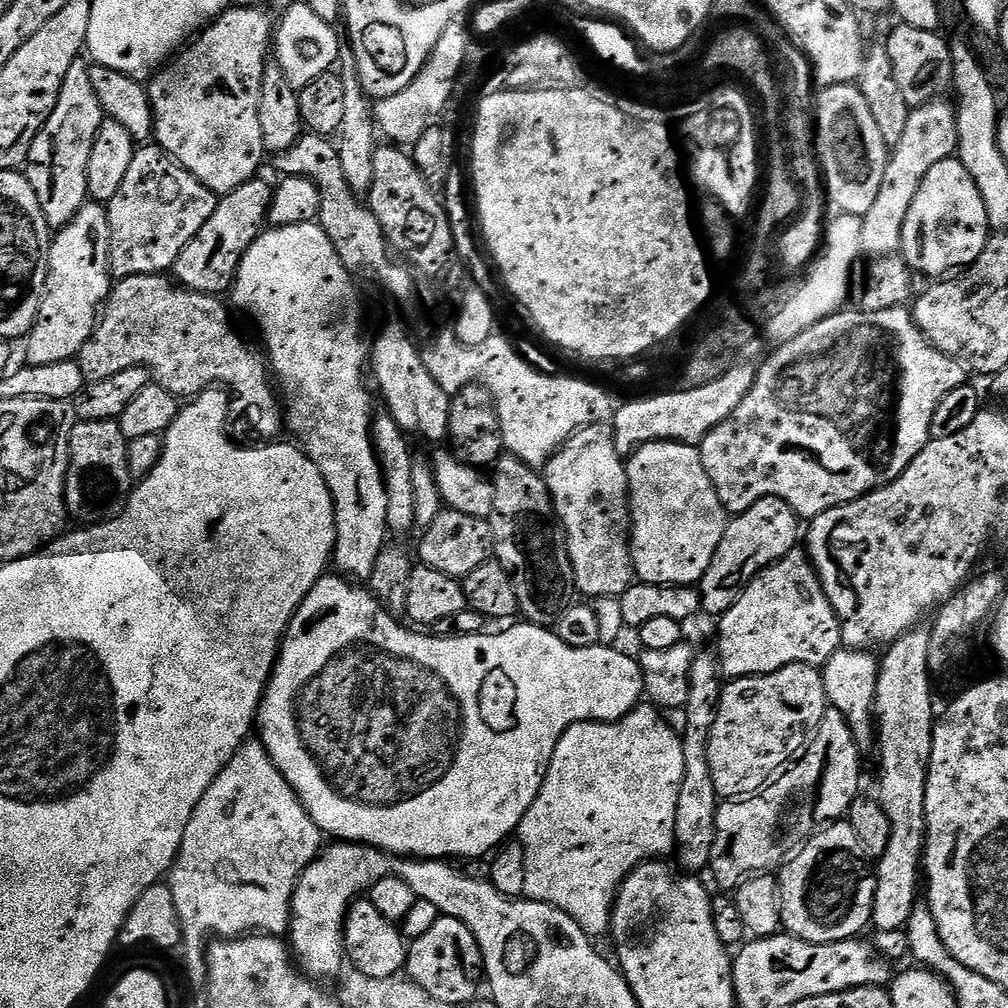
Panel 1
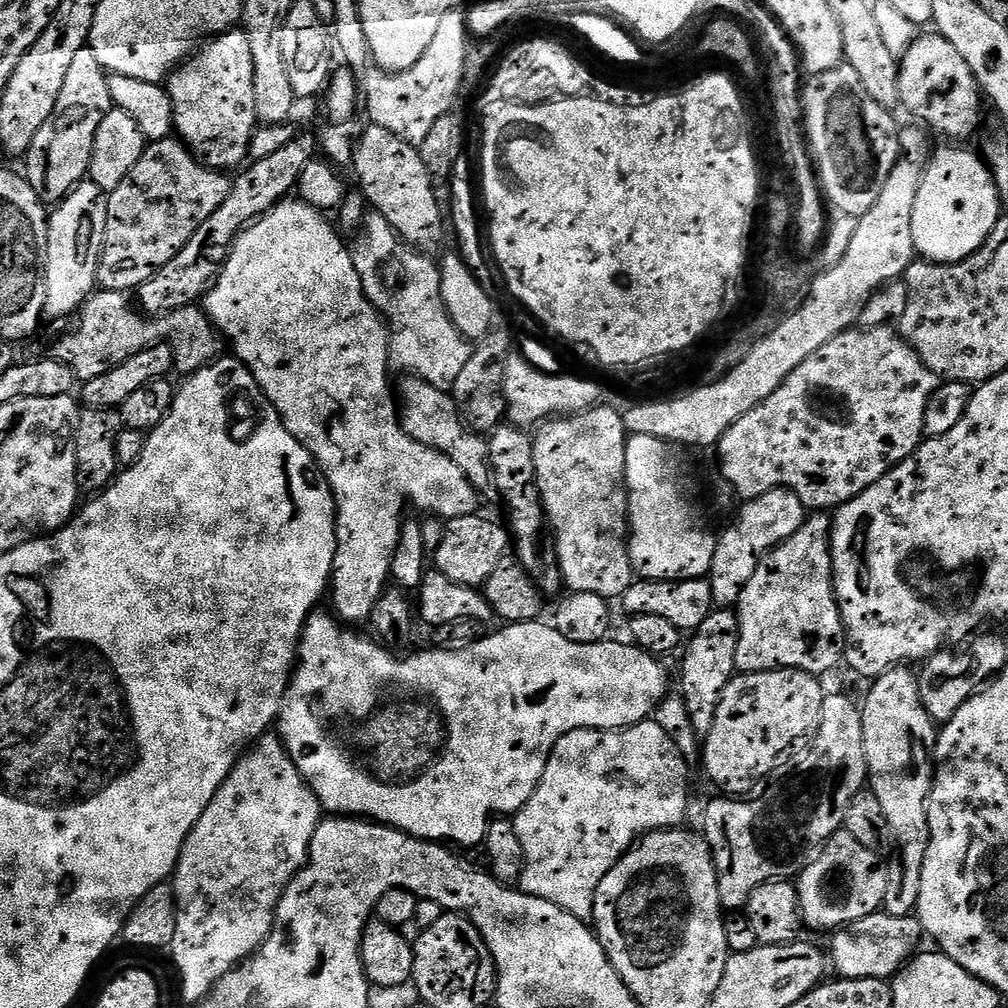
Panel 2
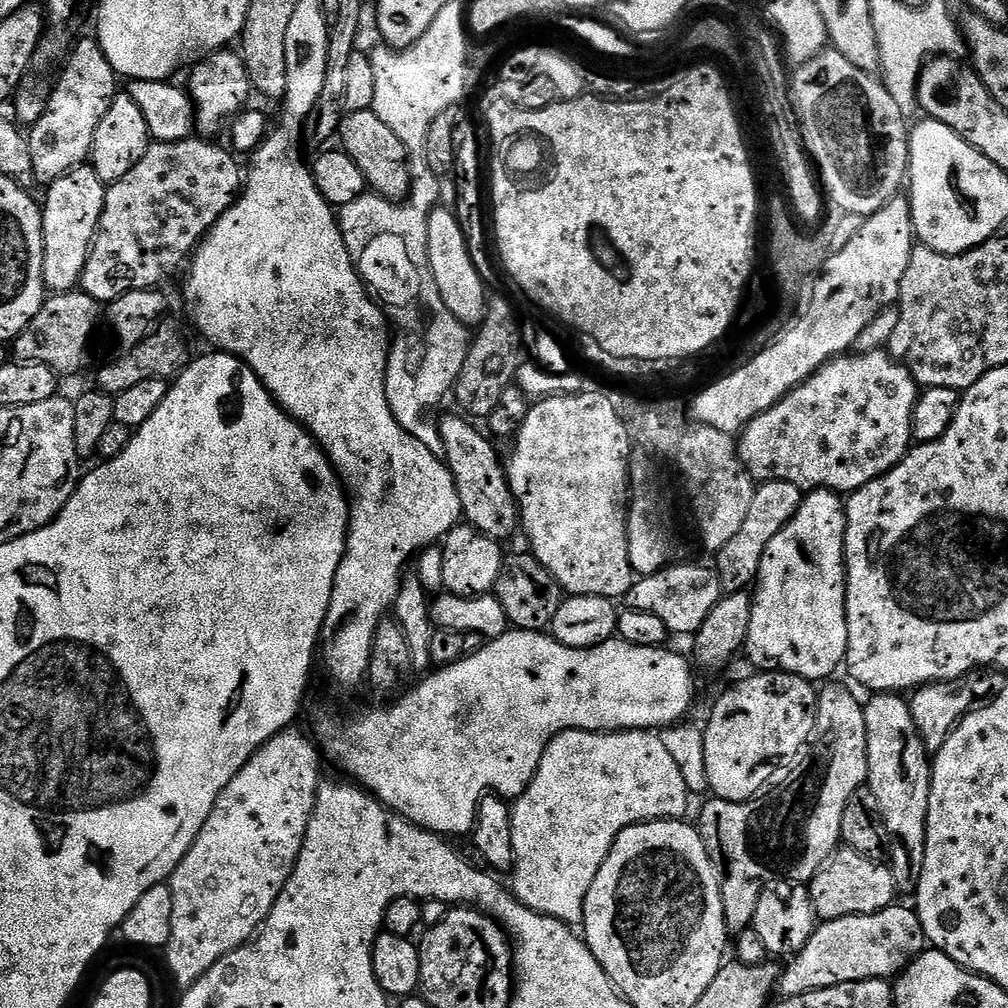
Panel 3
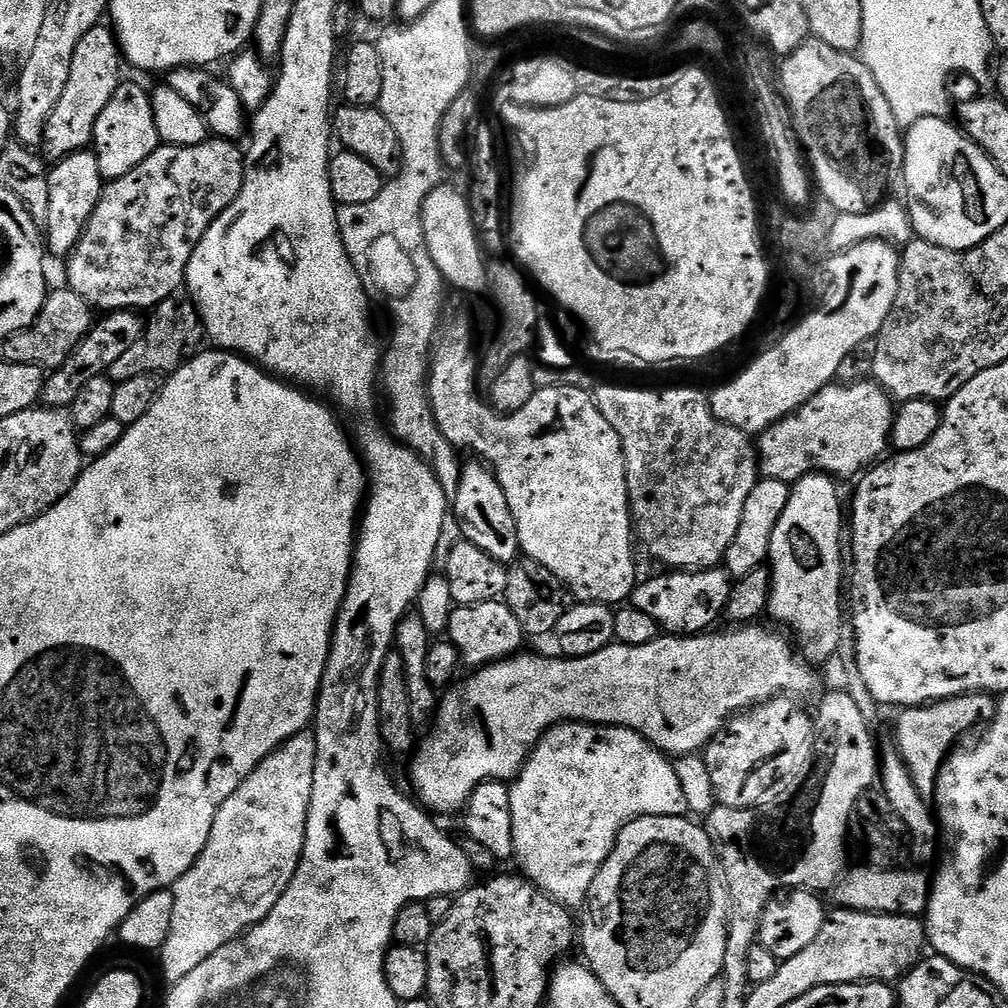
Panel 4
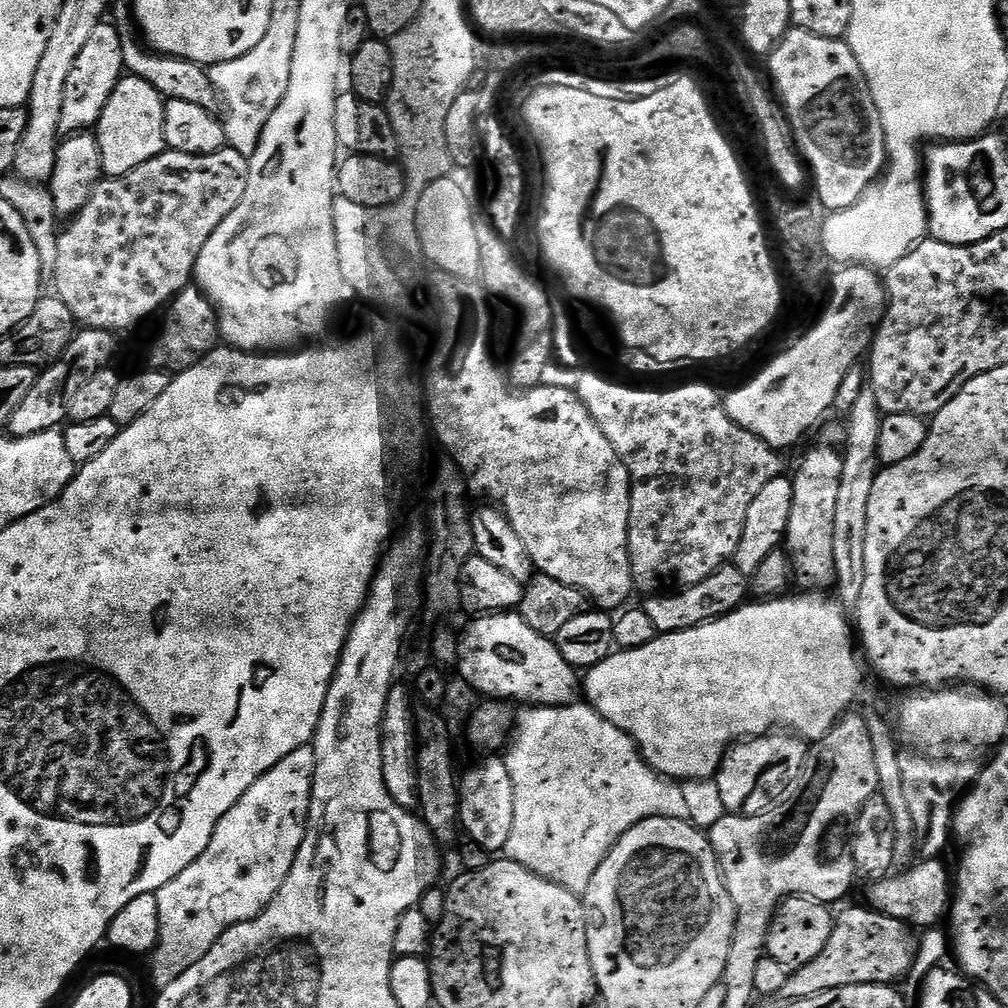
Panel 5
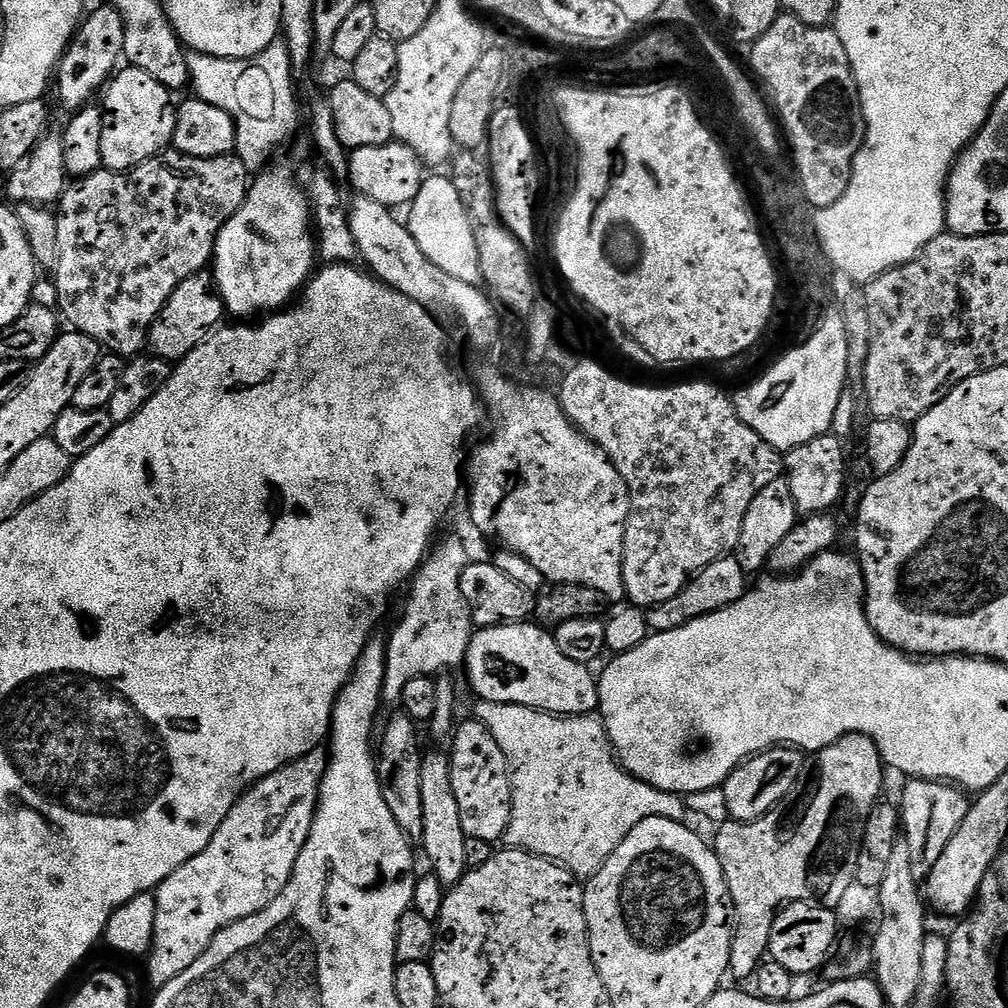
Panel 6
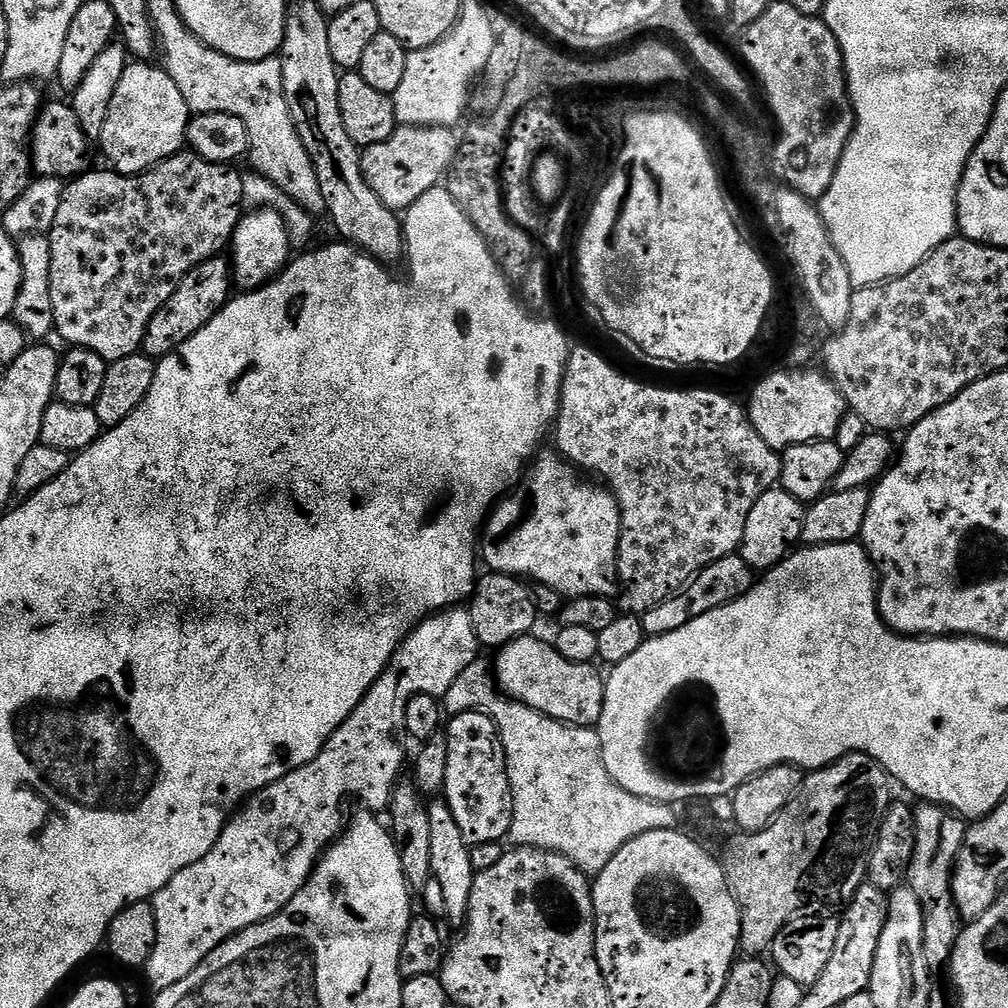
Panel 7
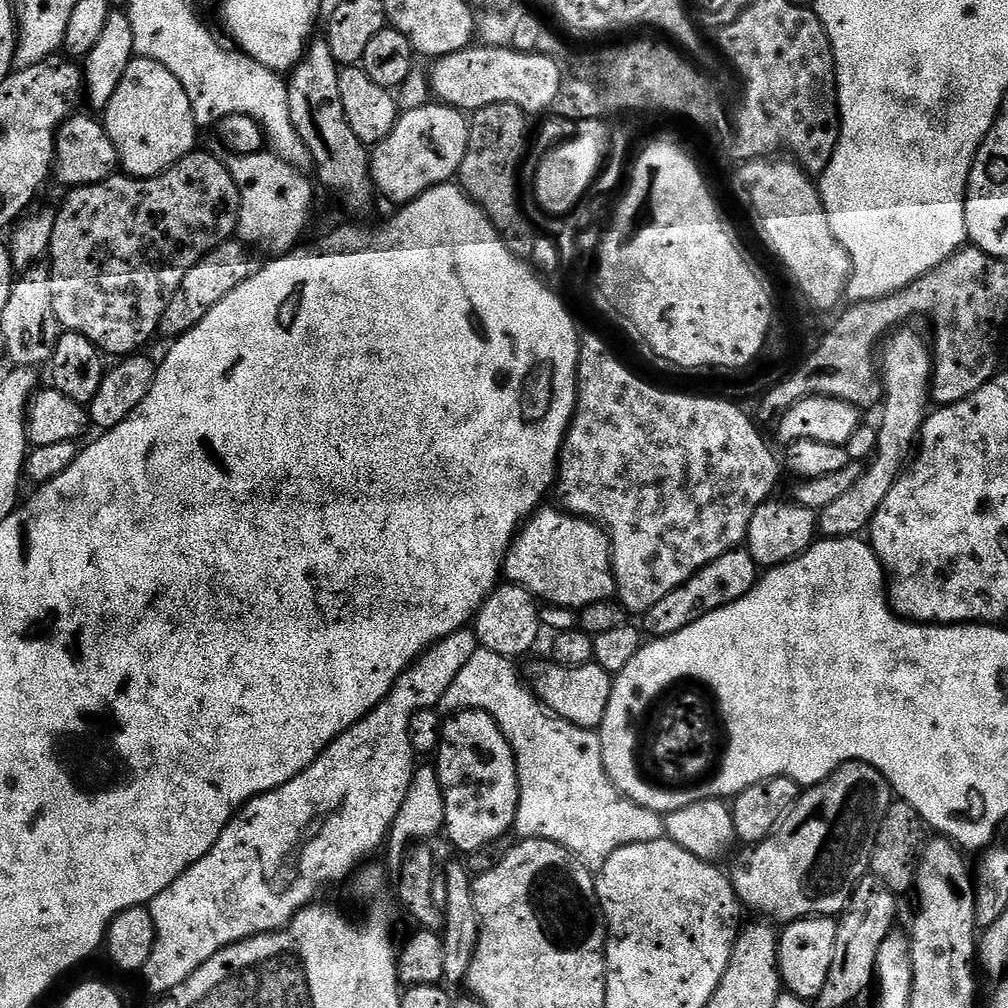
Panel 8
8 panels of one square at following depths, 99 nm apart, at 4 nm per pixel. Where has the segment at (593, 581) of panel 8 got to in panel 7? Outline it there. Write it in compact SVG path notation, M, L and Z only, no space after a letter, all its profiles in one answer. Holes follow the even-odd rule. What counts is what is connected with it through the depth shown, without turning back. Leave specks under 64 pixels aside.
M552 450L543 452L531 461L519 487L505 495L485 520L483 563L485 560L491 571L550 586L565 598L615 597L616 551L620 545L618 502L603 483L585 478L563 456Z

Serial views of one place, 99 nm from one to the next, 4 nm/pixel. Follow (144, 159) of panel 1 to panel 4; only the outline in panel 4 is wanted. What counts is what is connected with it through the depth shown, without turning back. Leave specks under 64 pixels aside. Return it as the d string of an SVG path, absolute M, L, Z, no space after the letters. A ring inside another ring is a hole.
M209 138L202 141L198 146L182 146L181 148L173 144L164 144L156 148L154 154L150 154L150 158L146 158L146 162L142 162L142 166L134 166L134 170L130 170L130 174L126 174L117 180L107 181L104 188L100 191L98 206L94 210L94 214L88 220L88 224L84 228L79 242L76 243L76 248L67 257L67 287L71 288L74 294L81 296L88 303L89 308L93 310L99 310L101 308L99 311L104 314L109 312L141 310L140 308L152 310L164 300L169 300L171 296L177 295L185 287L186 281L184 275L188 269L190 258L198 246L198 242L202 242L206 230L210 230L213 222L232 205L234 198L238 198L238 194L242 190L242 182L244 181L244 157L245 153L242 151L239 143L223 138Z

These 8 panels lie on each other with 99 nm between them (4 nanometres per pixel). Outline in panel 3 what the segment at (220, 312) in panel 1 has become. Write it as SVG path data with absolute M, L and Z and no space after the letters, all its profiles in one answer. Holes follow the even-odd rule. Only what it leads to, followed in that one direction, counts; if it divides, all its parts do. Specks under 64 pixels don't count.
M82 290L58 292L49 295L34 318L16 337L10 352L19 363L50 366L61 377L72 376L88 364L88 351L92 348L92 335L96 323L102 320L101 301L90 298Z

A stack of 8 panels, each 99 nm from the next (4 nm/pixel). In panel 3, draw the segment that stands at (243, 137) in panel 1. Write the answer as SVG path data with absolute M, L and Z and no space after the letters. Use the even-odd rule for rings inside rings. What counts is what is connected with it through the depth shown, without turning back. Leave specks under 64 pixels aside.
M217 50L205 56L188 74L186 91L192 99L195 131L204 138L215 137L215 132L223 128L225 131L229 121L240 115L250 97L244 58L236 50Z

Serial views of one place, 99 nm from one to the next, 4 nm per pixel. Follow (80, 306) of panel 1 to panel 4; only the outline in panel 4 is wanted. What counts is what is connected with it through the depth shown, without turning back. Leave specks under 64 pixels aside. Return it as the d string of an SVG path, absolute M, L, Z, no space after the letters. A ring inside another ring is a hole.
M85 150L70 154L64 160L55 161L48 173L50 182L50 218L46 225L46 248L61 258L67 257L76 248L88 220L98 206L100 191L105 179L98 170L95 151Z

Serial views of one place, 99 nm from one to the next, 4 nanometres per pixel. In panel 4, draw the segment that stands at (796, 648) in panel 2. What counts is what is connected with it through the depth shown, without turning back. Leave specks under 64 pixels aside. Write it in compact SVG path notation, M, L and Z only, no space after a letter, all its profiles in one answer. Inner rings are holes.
M811 472L797 480L788 490L788 501L786 502L786 510L782 510L782 518L778 518L778 526L774 526L774 538L770 538L770 550L768 551L768 564L772 574L772 585L770 586L770 598L768 599L767 615L773 616L780 624L785 624L789 628L789 633L796 632L795 639L800 639L799 647L802 649L802 655L809 664L813 666L827 665L829 661L835 657L838 650L839 630L842 629L846 621L846 608L840 605L840 591L846 588L846 571L842 564L842 550L846 545L846 508L840 505L840 492L837 481L833 477L825 476L823 472Z

